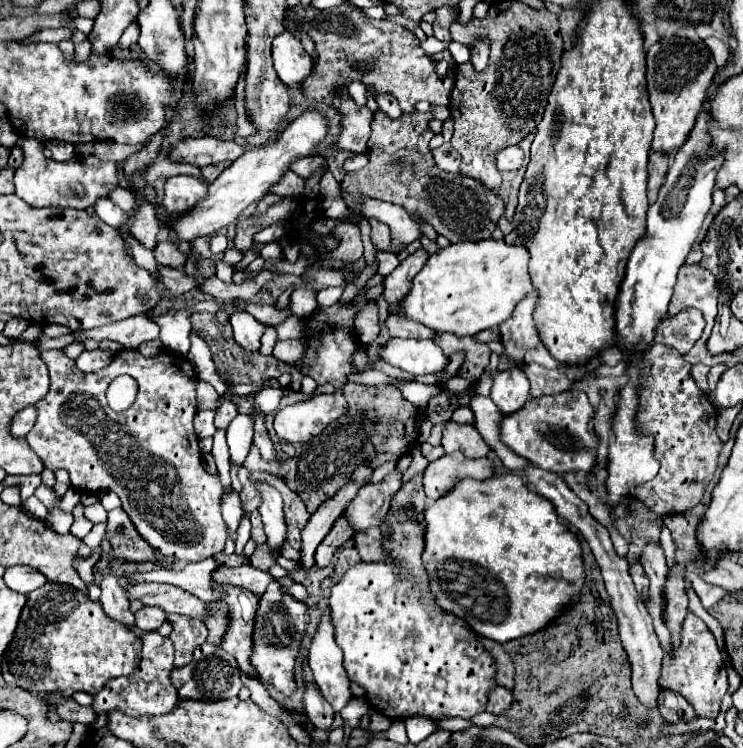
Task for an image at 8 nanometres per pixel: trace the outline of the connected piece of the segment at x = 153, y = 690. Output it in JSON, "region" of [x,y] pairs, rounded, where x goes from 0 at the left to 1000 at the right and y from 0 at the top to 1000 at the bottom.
{"region":[[[198,845],[190,856],[192,856],[192,869],[190,869],[190,885],[184,896],[179,896],[174,904],[147,909],[141,920],[128,928],[128,936],[125,936],[128,952],[160,949],[174,957],[201,957],[201,955],[219,957],[222,952],[230,952],[236,941],[241,941],[241,928],[236,925],[236,917],[227,912],[227,898],[233,893],[230,856],[214,850],[211,845]]]}

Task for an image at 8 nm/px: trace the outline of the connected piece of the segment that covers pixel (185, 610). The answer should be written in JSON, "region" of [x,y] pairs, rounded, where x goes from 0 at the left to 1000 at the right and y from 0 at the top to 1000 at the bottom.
{"region":[[[174,781],[171,797],[174,802],[190,802],[195,810],[214,810],[222,818],[246,821],[268,829],[276,824],[276,805],[233,781]]]}

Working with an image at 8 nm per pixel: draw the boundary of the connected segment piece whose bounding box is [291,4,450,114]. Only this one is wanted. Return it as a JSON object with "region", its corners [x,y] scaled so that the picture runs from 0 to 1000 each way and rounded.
{"region":[[[400,8],[394,21],[408,27],[408,37],[424,56],[429,80],[419,102],[408,110],[408,120],[419,134],[448,136],[448,123],[475,107],[505,115],[505,126],[524,123],[537,134],[545,152],[559,150],[559,139],[575,134],[583,140],[606,142],[604,123],[596,116],[585,96],[585,83],[564,64],[561,48],[534,29],[502,27],[483,13],[454,8],[443,13],[427,13],[421,8]]]}

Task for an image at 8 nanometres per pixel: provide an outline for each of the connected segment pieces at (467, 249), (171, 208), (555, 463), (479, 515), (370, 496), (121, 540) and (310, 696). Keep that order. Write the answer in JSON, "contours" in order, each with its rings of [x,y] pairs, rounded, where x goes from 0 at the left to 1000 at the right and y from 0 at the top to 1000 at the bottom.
{"contours":[[[[677,321],[615,324],[580,340],[572,358],[556,372],[553,390],[542,398],[540,420],[585,444],[639,449],[680,430],[696,404],[717,382],[709,366],[712,340],[704,329],[682,329]]],[[[233,235],[222,243],[222,265],[219,278],[227,286],[252,283],[252,278],[262,278],[268,267],[279,262],[279,246],[260,235]]],[[[763,521],[747,529],[715,532],[690,553],[680,553],[674,561],[674,591],[693,607],[709,612],[715,620],[750,634],[787,628],[793,631],[803,612],[806,586],[793,575],[793,556],[798,545],[787,524]]],[[[666,634],[655,642],[629,639],[585,668],[572,682],[569,754],[588,807],[629,829],[637,845],[666,858],[682,858],[736,837],[760,807],[779,799],[787,775],[777,717],[752,698],[744,674],[712,655],[696,634]]],[[[532,628],[513,647],[489,650],[459,690],[472,698],[472,706],[478,711],[494,709],[499,703],[513,703],[524,684],[524,674],[537,652],[540,634]]],[[[155,679],[144,690],[144,711],[141,719],[149,727],[149,738],[157,746],[168,746],[174,751],[214,751],[219,749],[217,741],[182,711],[182,703],[176,701],[176,693],[166,679]]],[[[408,890],[408,906],[413,912],[413,925],[410,925],[410,955],[416,960],[416,965],[424,973],[432,976],[443,976],[451,960],[451,952],[443,941],[437,941],[435,928],[429,925],[429,917],[421,909],[421,900],[416,890]]]]}

